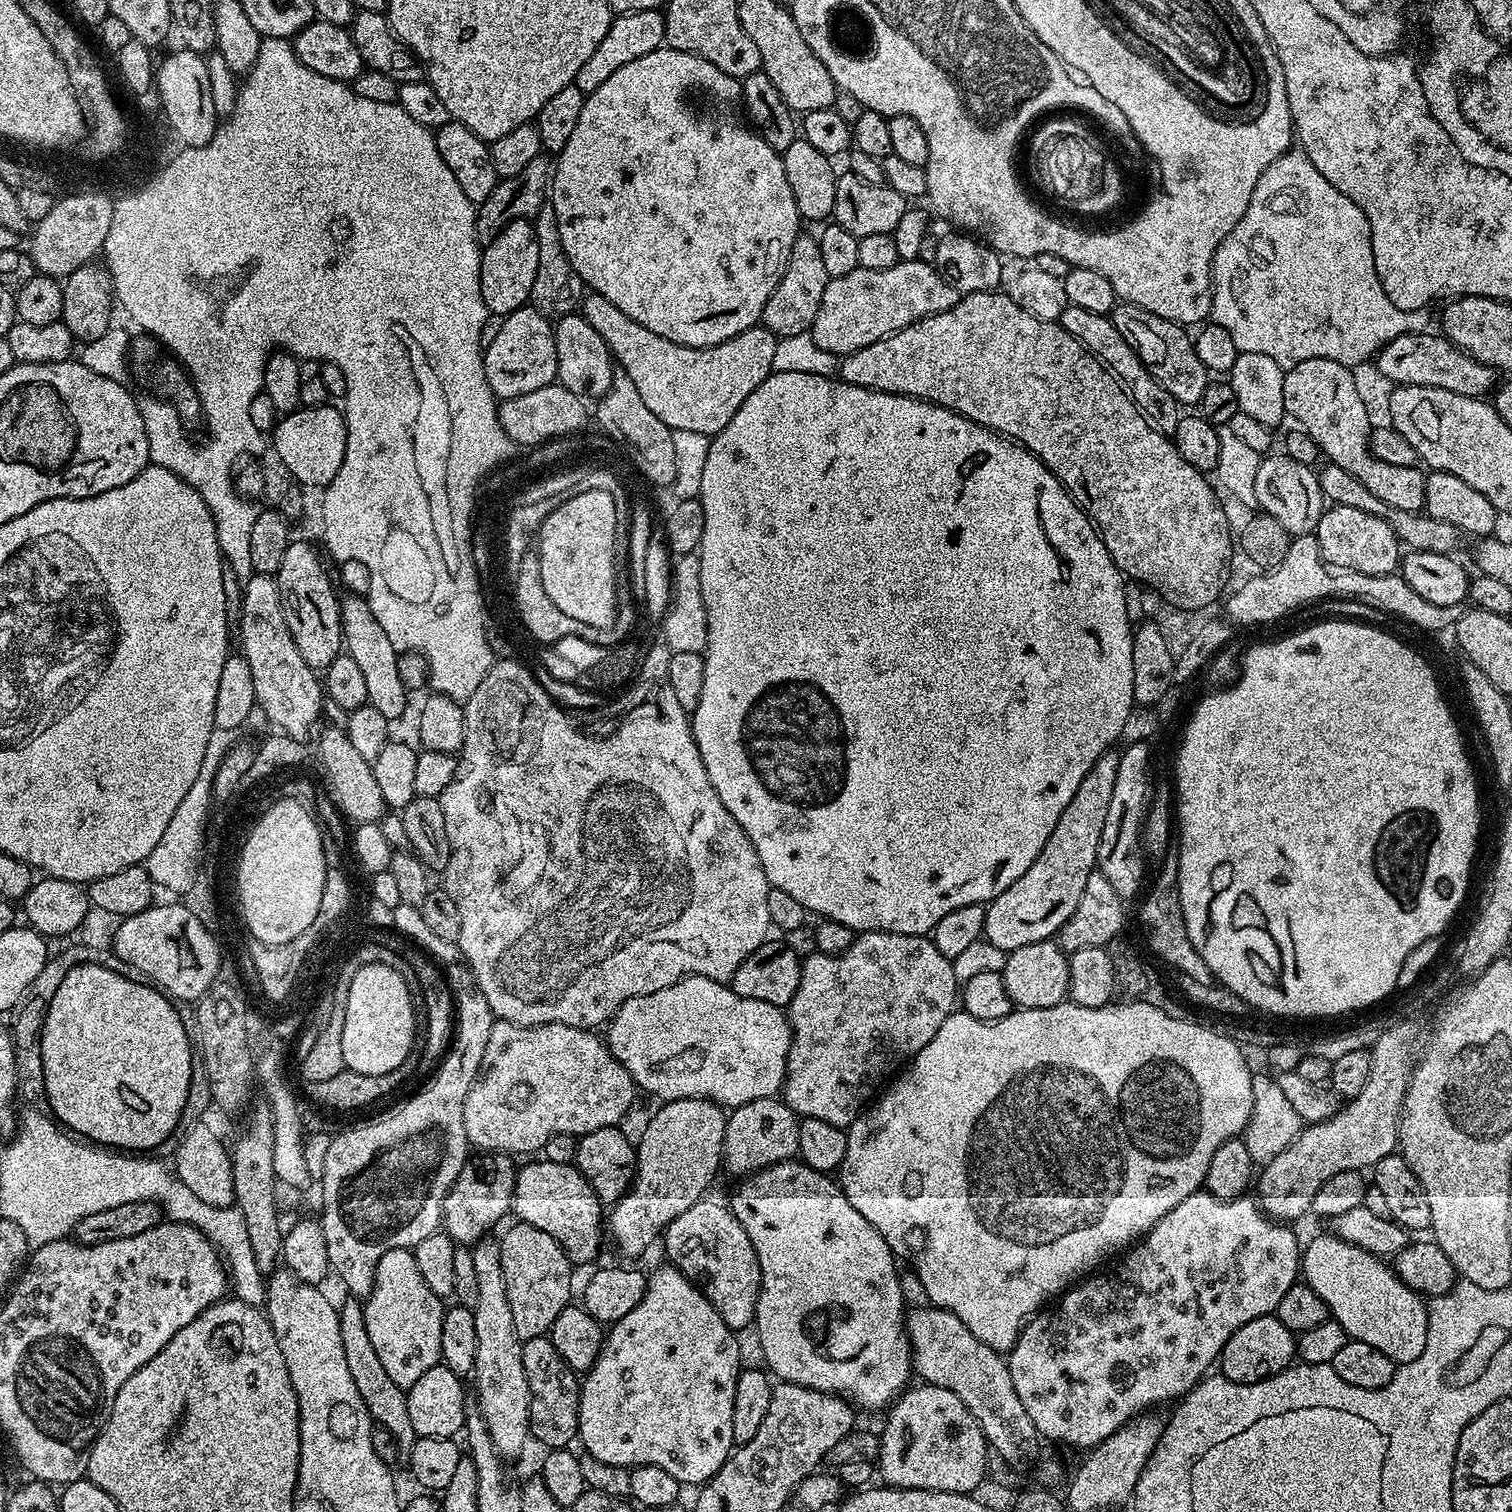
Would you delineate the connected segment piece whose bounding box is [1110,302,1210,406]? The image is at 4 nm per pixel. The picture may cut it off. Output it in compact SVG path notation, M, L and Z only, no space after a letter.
M1117 303L1110 313L1114 326L1139 354L1148 372L1182 406L1199 405L1210 382L1210 374L1198 359L1195 341L1183 325L1162 318L1142 307Z

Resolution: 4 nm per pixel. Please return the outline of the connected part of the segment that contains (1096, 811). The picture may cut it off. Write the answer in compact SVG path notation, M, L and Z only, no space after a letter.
M1109 750L1094 762L1090 774L1082 778L1074 798L1070 798L1070 806L1062 810L1062 818L1058 818L1058 826L1054 826L1054 834L1046 838L1046 846L1042 846L1038 858L1034 858L1022 878L987 905L983 939L1006 953L1013 952L1018 946L1053 939L1070 914L1074 914L1082 890L1086 890L1086 882L1097 867L1098 842L1102 838L1102 826L1106 826L1119 761L1120 752Z

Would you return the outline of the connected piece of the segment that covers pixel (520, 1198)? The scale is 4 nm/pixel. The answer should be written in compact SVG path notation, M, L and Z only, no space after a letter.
M543 1158L537 1164L521 1167L516 1173L512 1195L512 1212L517 1221L538 1226L542 1234L550 1234L558 1246L564 1248L573 1265L588 1264L600 1252L600 1243L606 1240L606 1212L596 1197L590 1182L571 1164L559 1164Z

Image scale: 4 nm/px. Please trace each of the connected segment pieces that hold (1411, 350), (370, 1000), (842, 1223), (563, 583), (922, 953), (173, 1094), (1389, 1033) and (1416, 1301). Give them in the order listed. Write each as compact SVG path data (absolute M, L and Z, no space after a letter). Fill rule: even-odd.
M1432 330L1411 332L1394 338L1381 348L1374 357L1374 365L1393 385L1434 386L1450 390L1454 394L1484 398L1497 387L1497 369L1478 362L1473 356L1465 356L1461 348L1456 348L1443 334L1435 336Z
M364 965L354 974L348 991L345 1025L342 1026L345 1069L358 1074L390 1074L390 1070L405 1061L414 1037L414 1010L402 974L389 966Z
M799 1159L783 1160L777 1164L771 1164L768 1168L761 1168L759 1172L743 1177L737 1184L740 1185L732 1192L730 1207L738 1218L738 1222L742 1222L742 1230L746 1230L746 1234L758 1254L760 1297L756 1307L754 1333L756 1332L757 1338L760 1339L760 1352L764 1355L765 1360L763 1363L770 1369L771 1375L780 1382L801 1384L819 1392L830 1392L843 1396L851 1401L857 1409L884 1407L887 1409L909 1387L908 1379L913 1379L914 1365L912 1363L912 1346L908 1342L906 1331L906 1303L902 1296L902 1288L899 1286L901 1273L898 1269L896 1270L898 1260L892 1255L890 1246L884 1241L882 1234L878 1234L878 1230L874 1230L874 1226L870 1226L870 1222L866 1222L866 1218L862 1218L862 1214L858 1214L858 1210L854 1210L854 1206L850 1206L843 1188L831 1175L814 1170Z
M589 490L585 493L578 494L568 501L562 502L549 516L545 519L538 535L538 548L540 544L540 568L538 574L542 578L542 586L546 586L546 594L550 594L550 599L554 601L554 606L562 610L562 614L567 614L569 618L574 618L577 622L586 622L586 626L598 626L599 628L609 628L616 621L618 605L616 603L616 584L614 562L618 557L616 551L616 500L611 491Z
M862 932L838 956L815 951L803 957L798 990L786 1005L792 1045L782 1089L784 1103L805 1120L818 1118L847 1129L885 1087L884 1079L895 1077L938 1034L938 1026L946 1022L957 1004L958 981L952 961L938 954L928 936Z
M79 964L66 974L66 978L62 978L62 986L58 986L58 994L54 994L45 1012L48 1013L42 1016L40 1045L42 1046L42 1070L46 1082L44 1094L51 1115L65 1129L71 1130L77 1137L96 1146L107 1146L112 1150L148 1150L144 1148L158 1147L175 1130L176 1123L179 1122L180 1115L183 1114L184 1107L188 1104L188 1091L192 1088L194 1044L190 1039L189 1029L188 1032L184 1029L187 1028L185 1020L178 1018L175 1003L151 983L126 978L110 970L105 964Z
M1396 1022L1385 1030L1370 1049L1372 1065L1366 1086L1330 1119L1301 1127L1294 1142L1267 1161L1261 1172L1259 1169L1254 1192L1256 1188L1258 1205L1265 1217L1276 1222L1307 1217L1322 1182L1342 1174L1342 1170L1371 1170L1382 1158L1397 1151L1404 1095L1414 1067L1411 1026L1408 1022Z
M1331 1234L1316 1236L1302 1248L1303 1283L1309 1284L1314 1294L1318 1294L1322 1302L1326 1302L1331 1319L1339 1322L1342 1330L1346 1330L1348 1339L1367 1342L1370 1346L1374 1346L1374 1350L1382 1350L1382 1354L1386 1354L1390 1359L1405 1364L1418 1358L1418 1354L1422 1354L1422 1346L1426 1346L1428 1310L1420 1293L1407 1288L1396 1277L1395 1271L1384 1264L1387 1263L1381 1257Z

